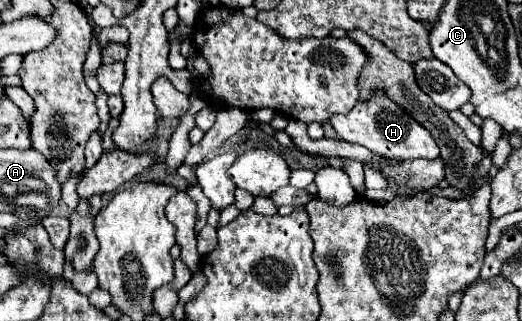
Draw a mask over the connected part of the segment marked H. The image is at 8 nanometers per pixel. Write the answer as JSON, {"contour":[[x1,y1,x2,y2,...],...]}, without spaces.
{"contour":[[373,95,373,99,367,99,365,103,357,101,357,105,347,115,331,115,331,125,337,131,337,135,347,143,357,143,373,153,385,155,385,157,399,157,399,159,435,159,439,155,439,147,429,135,421,123,411,119,403,107,397,107,389,99,389,95]]}

